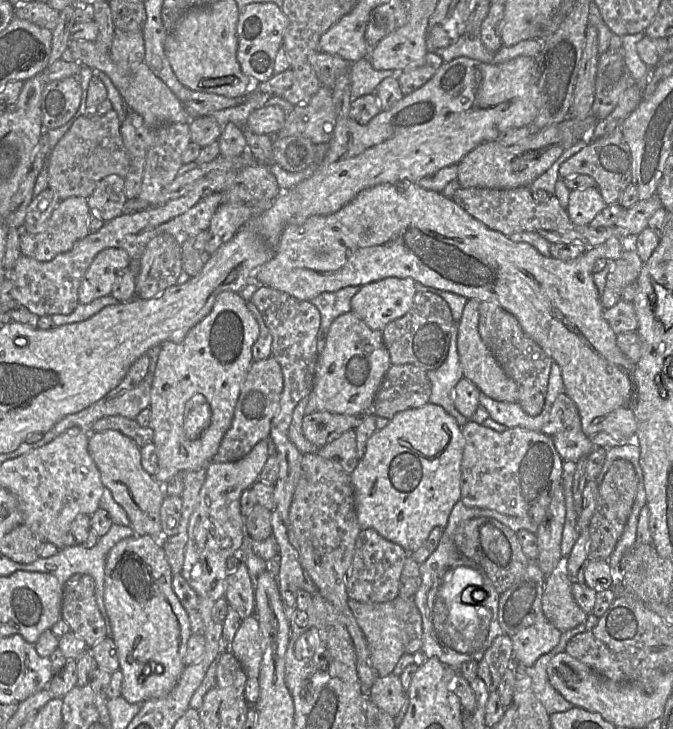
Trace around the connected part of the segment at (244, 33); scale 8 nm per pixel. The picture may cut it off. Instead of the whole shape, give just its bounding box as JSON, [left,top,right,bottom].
[237,2,287,86]

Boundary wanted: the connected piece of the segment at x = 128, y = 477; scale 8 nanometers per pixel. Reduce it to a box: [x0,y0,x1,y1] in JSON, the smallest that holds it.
[88,430,167,540]

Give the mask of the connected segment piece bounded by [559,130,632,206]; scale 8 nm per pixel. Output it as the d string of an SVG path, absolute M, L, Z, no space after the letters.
M621 130L593 139L586 147L570 157L559 168L559 175L565 178L571 174L591 176L607 206L619 201L626 187L632 183L631 154Z

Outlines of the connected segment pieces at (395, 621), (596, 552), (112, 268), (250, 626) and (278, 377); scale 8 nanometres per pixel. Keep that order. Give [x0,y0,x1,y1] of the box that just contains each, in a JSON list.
[[348,599,407,677],[589,459,638,559],[78,248,131,304],[230,616,263,679],[213,356,283,462]]

